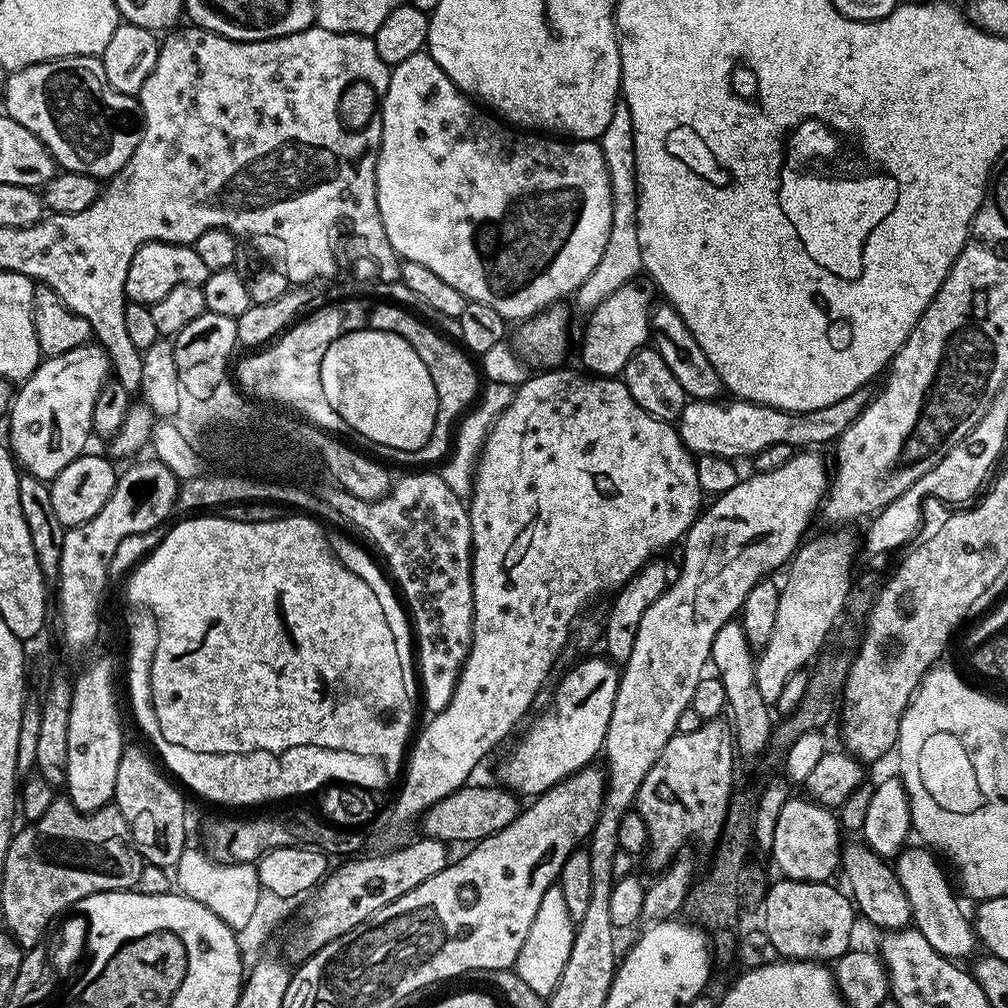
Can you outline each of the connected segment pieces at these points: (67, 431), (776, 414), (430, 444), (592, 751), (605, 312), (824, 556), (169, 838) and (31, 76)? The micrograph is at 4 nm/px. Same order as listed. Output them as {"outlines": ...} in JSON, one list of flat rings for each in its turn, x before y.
{"outlines":[[[89,342,78,346,74,350,66,350,66,354,58,354,57,356,50,356,41,359,40,364,34,370,34,374,30,374,30,378,23,381,19,385,18,391,15,393,14,399,10,405,10,415,7,417,8,423,8,436,10,441,10,451,19,467,23,469,29,476,36,476,39,480,51,481,60,473,66,466,70,466,70,462,74,462,85,451,84,448,88,444,88,436,93,435,92,431,92,415,94,414,94,402,98,398,98,394,102,390,102,386,108,383,110,379,110,361,108,353,95,342]],[[861,390,809,412,783,412,780,408,767,408,765,404,739,398,729,399,729,404,720,404,719,399,692,400,684,405,678,431,689,452,696,456,725,456,730,461,735,461,736,456,755,457,766,446,779,444,788,444,793,450,812,450,817,447,815,444,831,445,840,439,867,406,870,396,866,393]],[[384,302,384,332,387,328,396,328,394,334,406,338,406,342,414,346,414,354,418,354,418,358,426,362,426,370,430,370,430,378,434,378,434,390,438,394,438,414,426,446,403,453,402,460,412,464,408,466,436,466,449,455,454,443,454,425,465,415,469,405,477,399,482,388,482,376,473,357,459,343,451,344,448,341,451,339,445,333,403,306,396,312,398,307,400,305,395,302]],[[592,658,581,659,584,660,581,664,574,665,561,678,552,696,552,705,529,726,512,756,505,758,500,768,503,787,521,797,535,798,580,769,589,767,595,761,592,759,601,755,620,685,620,672,607,658,588,659]],[[633,282,614,290,614,294,610,294,610,298,606,298,606,302,602,302,587,317,580,360,588,367,585,369,589,373,601,378,619,377,632,355,649,343,654,307,653,289,647,283,640,283]],[[832,530,829,536,820,536,817,540,809,539,807,542,801,543,800,547,796,549,795,556,792,557,790,563,787,565,786,573,788,577,785,578,784,584,782,580,782,587,780,588,780,597,778,598,778,614,774,614,774,634,770,634,770,642,766,642,762,651,756,656,756,685,758,686,758,694,762,694,762,698,768,705,775,705,776,699,782,692,783,686,789,681,790,676,795,671,800,669,807,669,809,665,816,660,818,653,825,647,824,639,828,636,828,631,832,628,832,623,839,618,840,614,845,611,845,604,847,602,848,591,854,581,854,571,852,572,852,563,856,560,856,544,858,548,858,540,851,536,848,532,840,532,844,530]],[[125,747,118,762,114,807,122,814,122,818,126,818,132,843,145,861,153,868,172,870,185,859,184,835,188,832,187,826,184,825,185,793,165,775,161,765,149,756,140,748]],[[67,56,17,68,2,85,2,92,3,111,11,120,18,122,18,126,26,126,26,130,30,130,30,134,34,134,34,138,46,146,46,150,65,172,111,178,123,170,126,162,130,162,134,150,138,150,138,142,144,133,140,101,136,96,122,94,122,90,114,90,114,86,110,86,103,59,94,56]]]}

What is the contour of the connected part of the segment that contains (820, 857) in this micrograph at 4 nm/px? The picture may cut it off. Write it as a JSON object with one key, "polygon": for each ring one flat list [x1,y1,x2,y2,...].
{"polygon":[[790,798,786,806,782,806,781,814,778,816,777,826,774,829,773,848,770,859,780,867,779,875,789,880,805,880,806,882,828,882,833,879,832,875,837,875,840,868,840,850,842,839,840,840,840,824,836,821,837,813,831,808,824,808,814,800,807,798]]}

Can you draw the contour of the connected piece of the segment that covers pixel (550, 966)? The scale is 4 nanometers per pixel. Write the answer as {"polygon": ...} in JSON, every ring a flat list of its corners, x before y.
{"polygon":[[553,886,542,894,542,902,538,905,538,914,530,926,530,934,526,934,526,942,522,942,522,950,518,954,514,971,534,990,534,994,545,998,551,996,562,978,562,970,570,958,574,922,566,910,566,898,562,898,559,886]]}

